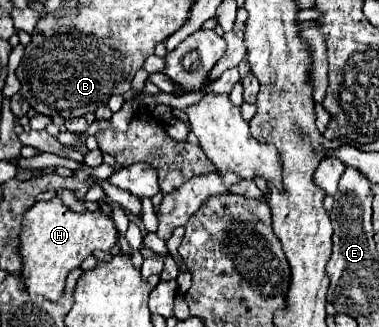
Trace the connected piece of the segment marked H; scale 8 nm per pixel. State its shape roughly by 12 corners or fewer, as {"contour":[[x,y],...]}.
{"contour":[[58,197],[22,215],[28,295],[58,301],[66,275],[110,253],[116,225]]}

